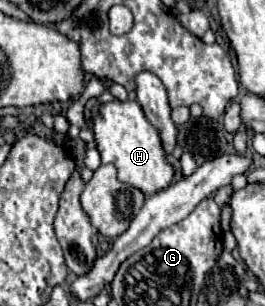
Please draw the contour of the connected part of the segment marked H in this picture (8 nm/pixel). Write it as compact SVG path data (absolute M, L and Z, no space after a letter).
M138 101L104 103L94 117L94 139L98 143L96 149L102 157L102 163L116 165L118 179L122 183L140 189L144 195L158 193L172 183L176 167L168 161L162 137L158 129L146 119Z

